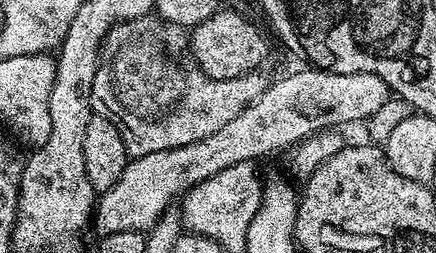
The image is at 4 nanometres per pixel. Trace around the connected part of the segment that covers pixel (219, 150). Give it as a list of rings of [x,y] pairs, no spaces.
[[[304,68],[274,80],[258,101],[239,111],[215,135],[183,147],[132,158],[123,175],[119,175],[119,183],[96,198],[91,218],[96,236],[115,235],[115,231],[145,233],[164,213],[170,212],[173,200],[176,202],[203,179],[219,175],[219,171],[227,171],[235,163],[257,163],[260,157],[269,157],[280,149],[292,150],[307,137],[341,127],[337,125],[368,122],[383,103],[391,100],[390,87],[379,75],[339,75],[326,69]]]

